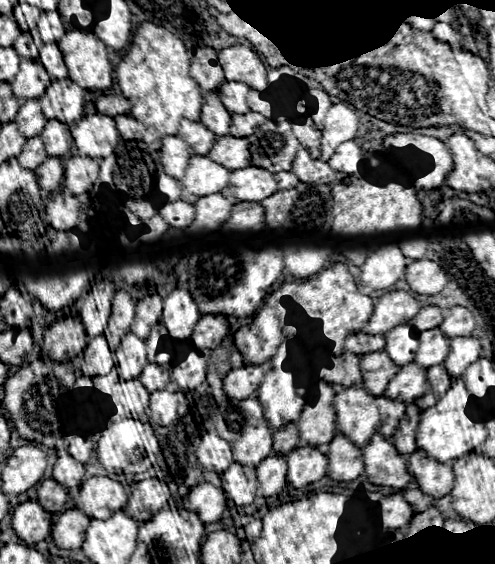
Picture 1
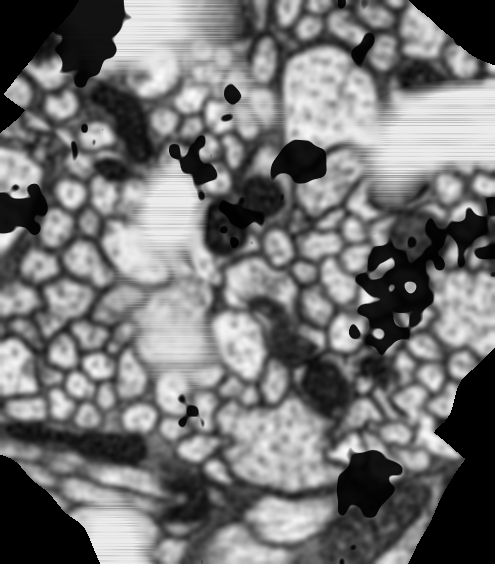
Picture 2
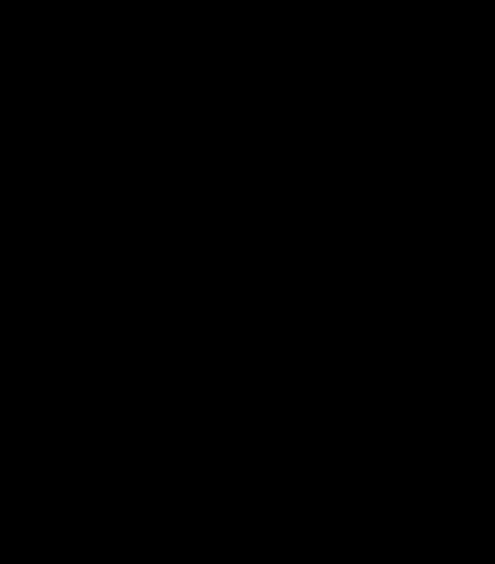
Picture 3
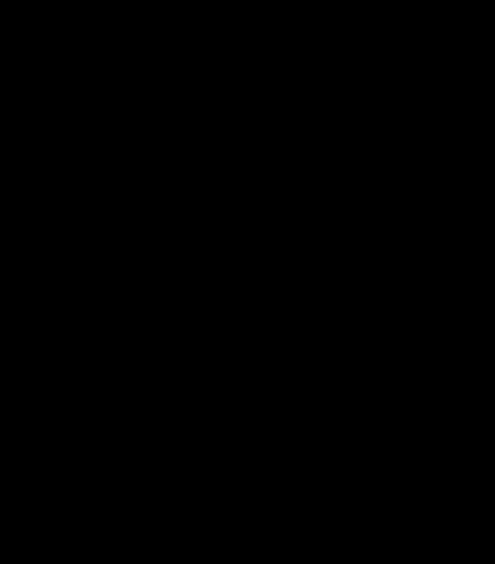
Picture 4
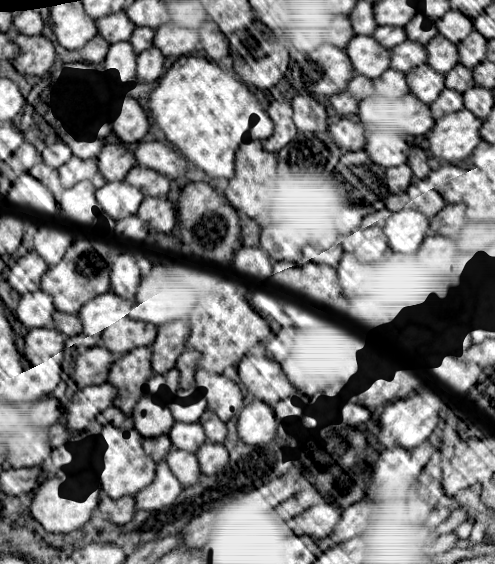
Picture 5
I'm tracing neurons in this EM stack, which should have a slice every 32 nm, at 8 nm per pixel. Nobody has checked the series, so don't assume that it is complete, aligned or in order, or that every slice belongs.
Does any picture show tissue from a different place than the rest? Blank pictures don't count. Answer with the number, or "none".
none

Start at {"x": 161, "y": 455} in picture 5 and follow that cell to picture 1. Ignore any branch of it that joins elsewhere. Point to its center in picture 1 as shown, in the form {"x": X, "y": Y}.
{"x": 439, "y": 381}

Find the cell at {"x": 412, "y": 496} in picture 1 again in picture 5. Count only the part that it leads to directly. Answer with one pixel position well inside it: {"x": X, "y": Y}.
{"x": 60, "y": 435}

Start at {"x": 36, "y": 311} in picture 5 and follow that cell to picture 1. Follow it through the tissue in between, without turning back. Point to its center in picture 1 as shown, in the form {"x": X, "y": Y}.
{"x": 271, "y": 476}

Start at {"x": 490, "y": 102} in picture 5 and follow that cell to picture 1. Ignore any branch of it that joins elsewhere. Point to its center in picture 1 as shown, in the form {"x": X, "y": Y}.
{"x": 52, "y": 24}

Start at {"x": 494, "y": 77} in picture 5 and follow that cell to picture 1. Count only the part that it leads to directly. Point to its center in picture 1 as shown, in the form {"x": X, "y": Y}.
{"x": 26, "y": 15}

